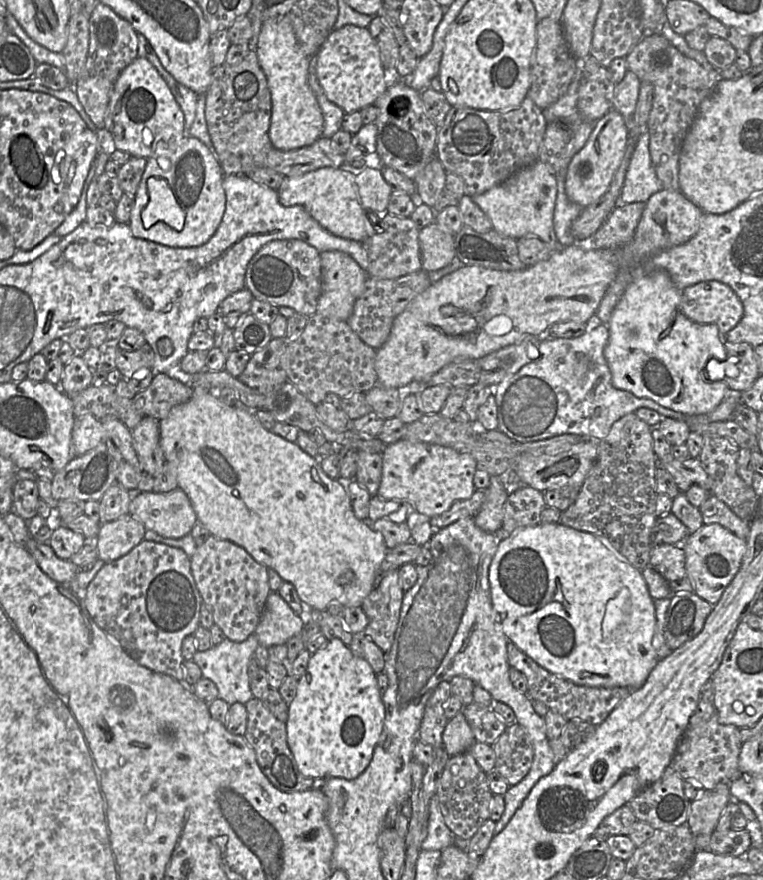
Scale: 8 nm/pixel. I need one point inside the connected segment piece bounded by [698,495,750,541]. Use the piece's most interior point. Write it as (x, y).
(713, 510)

